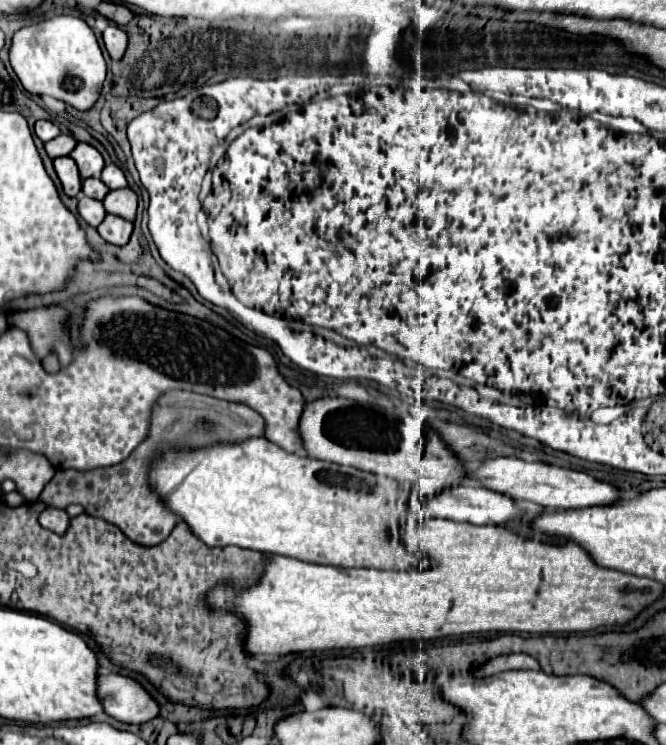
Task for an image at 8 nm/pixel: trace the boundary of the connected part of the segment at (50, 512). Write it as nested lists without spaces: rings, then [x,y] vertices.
[[[52,506],[44,508],[44,510],[42,510],[42,516],[40,516],[38,520],[40,520],[40,524],[42,524],[44,528],[50,528],[50,530],[60,532],[60,534],[66,532],[68,522],[70,522],[70,518],[68,518],[68,514],[66,514],[64,510],[52,508]]]

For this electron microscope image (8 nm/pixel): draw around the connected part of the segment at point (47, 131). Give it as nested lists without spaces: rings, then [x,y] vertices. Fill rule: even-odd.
[[[38,120],[36,126],[34,126],[34,132],[42,142],[48,142],[48,140],[52,140],[52,138],[56,138],[60,134],[58,126],[52,124],[50,120]]]

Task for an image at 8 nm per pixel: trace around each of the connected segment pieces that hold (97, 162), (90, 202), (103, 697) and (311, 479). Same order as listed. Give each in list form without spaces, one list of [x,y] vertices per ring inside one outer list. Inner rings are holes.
[[[80,142],[70,152],[70,158],[78,164],[78,170],[80,170],[82,178],[100,178],[100,172],[104,168],[104,158],[94,146],[90,146],[86,142]]]
[[[80,198],[80,202],[78,202],[78,214],[90,224],[90,226],[94,226],[94,228],[98,228],[98,224],[104,220],[104,216],[106,216],[106,210],[104,210],[104,206],[102,206],[102,202],[100,200],[94,200],[94,198]]]
[[[100,674],[98,698],[108,716],[124,724],[144,724],[158,716],[158,704],[132,678],[122,674]]]
[[[248,438],[240,444],[214,444],[206,448],[166,446],[152,454],[148,462],[148,486],[166,502],[168,510],[180,516],[182,522],[208,546],[234,544],[268,554],[292,556],[306,562],[354,568],[426,568],[428,560],[406,552],[398,542],[388,538],[388,528],[398,520],[424,520],[408,506],[398,506],[394,498],[404,494],[402,486],[384,476],[362,472],[350,466],[314,460],[308,456],[288,454],[266,438]]]

